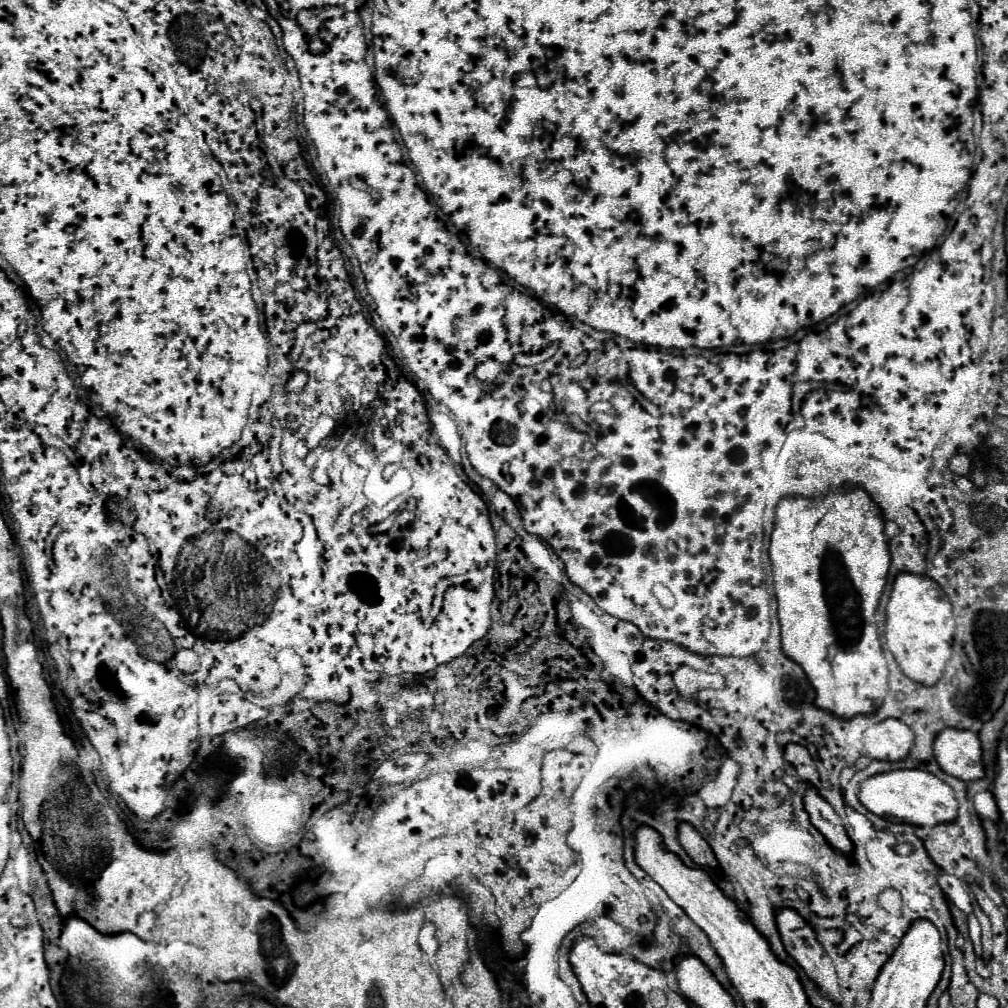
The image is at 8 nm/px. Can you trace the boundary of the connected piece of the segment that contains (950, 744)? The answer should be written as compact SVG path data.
M944 729L934 741L934 757L944 773L962 781L984 777L982 745L976 733L966 729Z

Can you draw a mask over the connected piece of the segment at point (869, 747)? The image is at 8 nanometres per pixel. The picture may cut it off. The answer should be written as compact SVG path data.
M886 719L870 727L864 735L864 749L872 759L880 761L902 761L908 757L914 745L912 729L898 721Z

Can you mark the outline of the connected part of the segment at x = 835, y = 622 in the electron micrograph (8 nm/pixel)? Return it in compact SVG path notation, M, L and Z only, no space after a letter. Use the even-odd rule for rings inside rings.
M834 489L824 497L816 501L804 497L780 501L770 543L770 561L782 627L782 653L804 669L816 691L814 705L848 721L856 715L876 713L888 691L888 665L874 613L886 585L890 553L880 509L864 489Z

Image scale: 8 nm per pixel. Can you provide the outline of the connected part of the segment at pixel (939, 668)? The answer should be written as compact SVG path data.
M900 573L894 581L886 615L886 645L902 673L920 685L936 685L944 673L946 661L952 655L954 641L952 605L940 585L922 575Z

